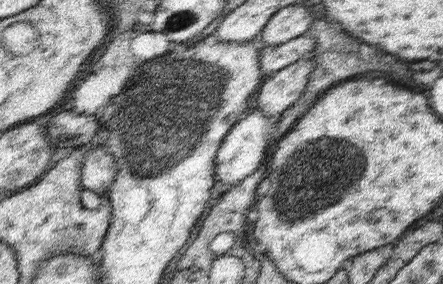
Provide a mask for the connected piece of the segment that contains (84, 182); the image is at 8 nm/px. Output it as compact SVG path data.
M105 146L90 149L82 161L81 186L102 197L116 180L118 169L117 162Z

